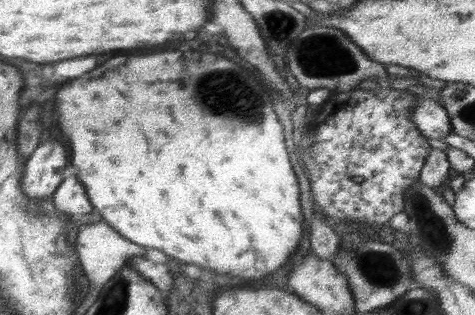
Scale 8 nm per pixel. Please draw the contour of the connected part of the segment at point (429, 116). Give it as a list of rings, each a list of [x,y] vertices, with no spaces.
[[[418,98],[418,104],[413,108],[416,128],[430,139],[441,139],[452,133],[449,113],[437,100]]]

